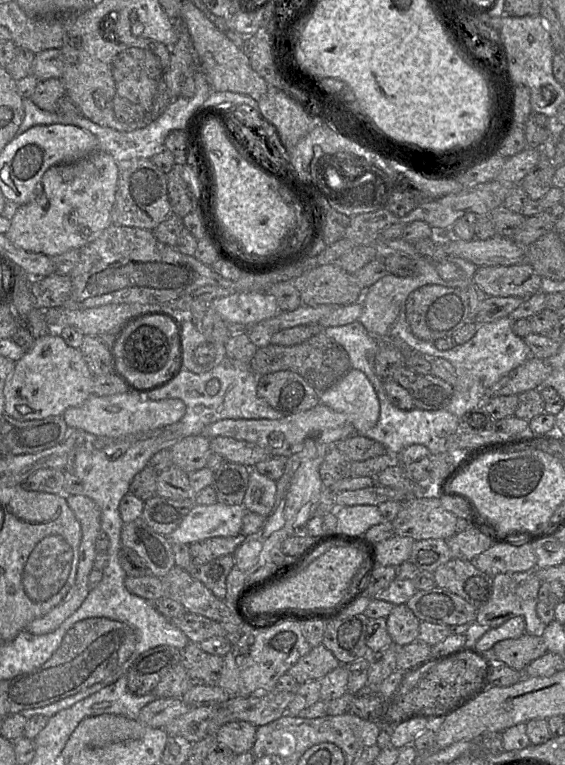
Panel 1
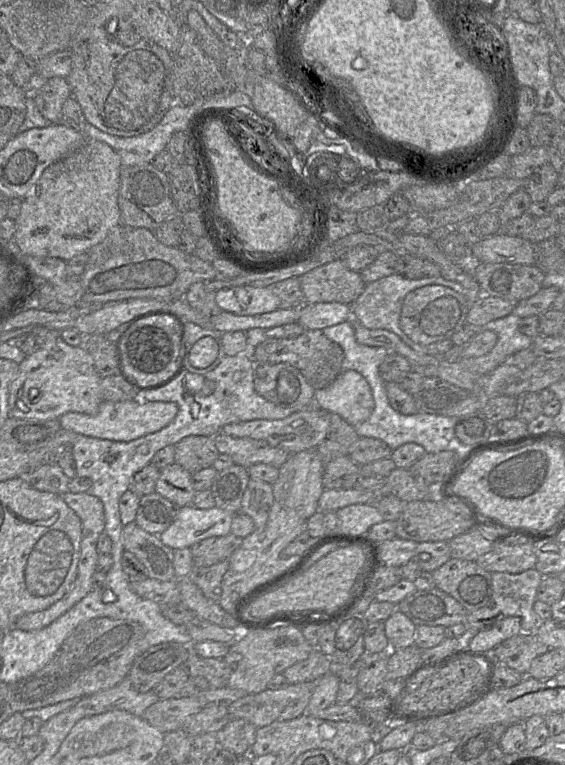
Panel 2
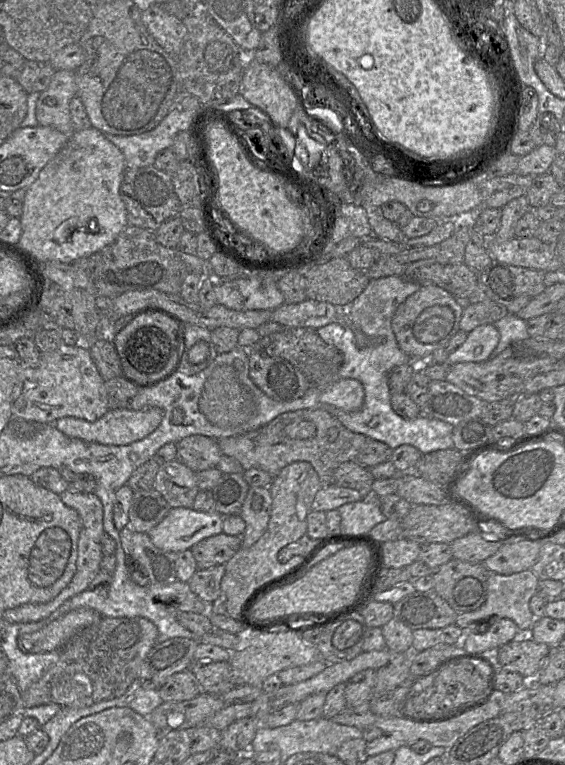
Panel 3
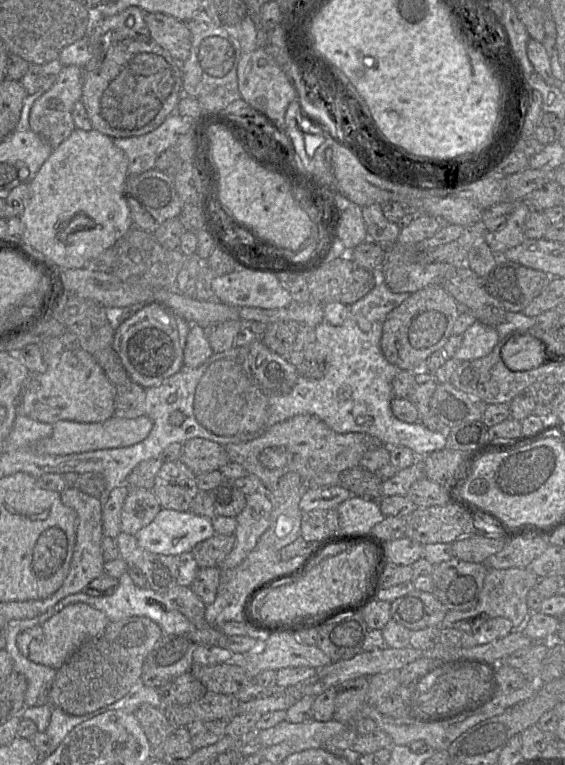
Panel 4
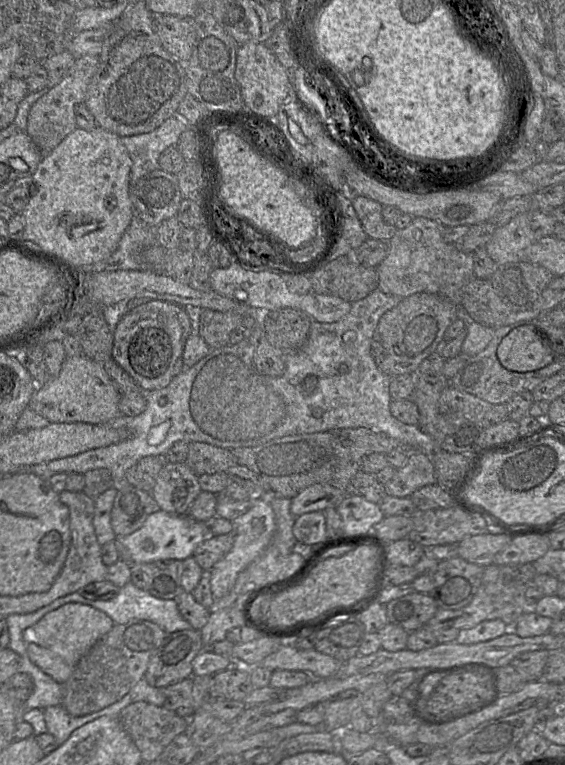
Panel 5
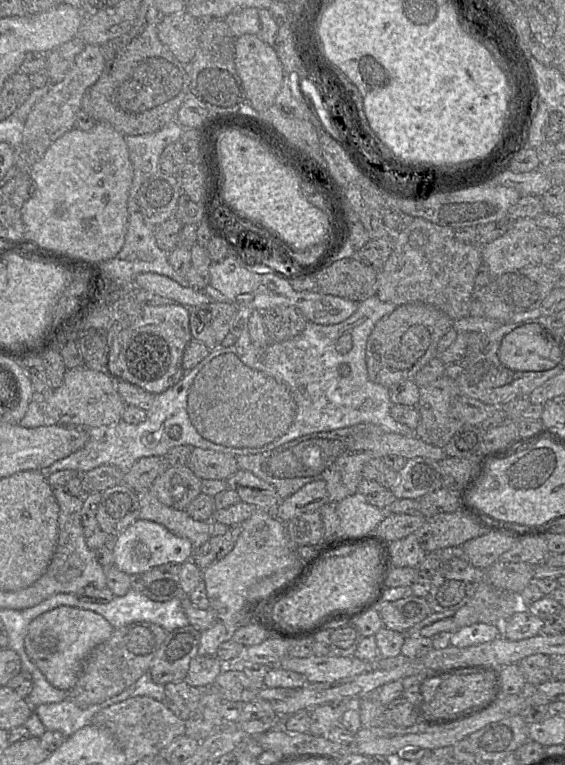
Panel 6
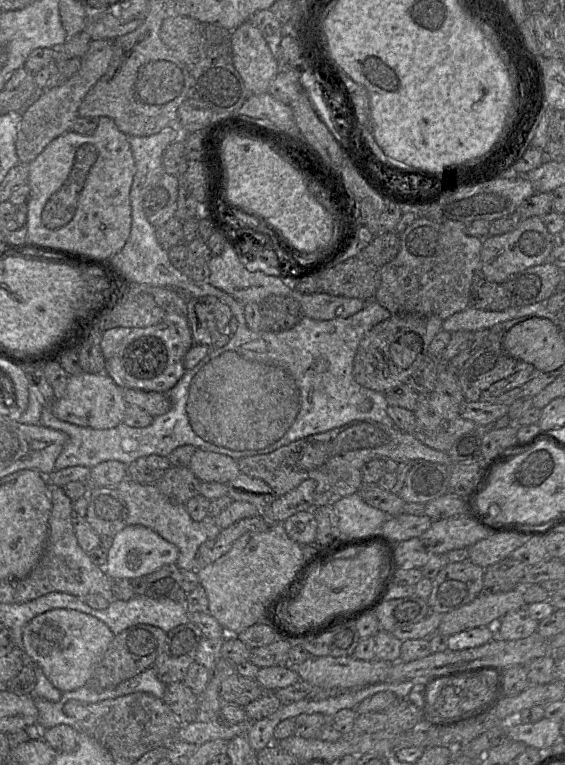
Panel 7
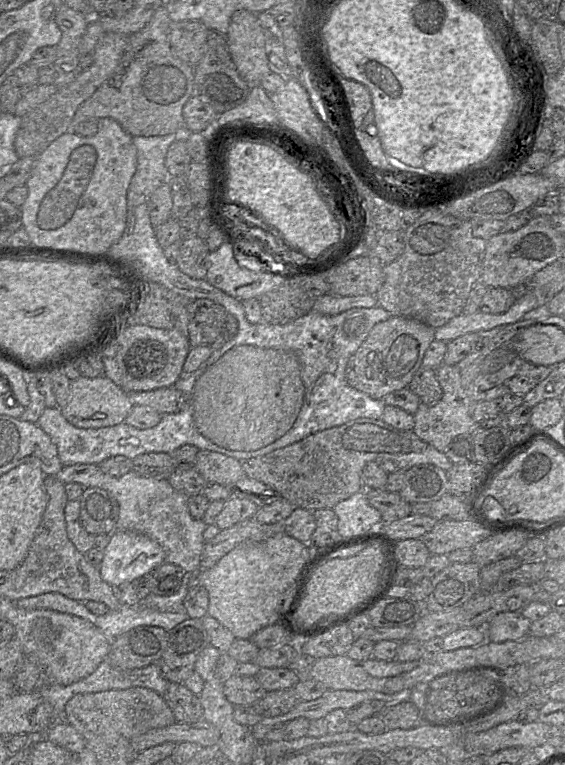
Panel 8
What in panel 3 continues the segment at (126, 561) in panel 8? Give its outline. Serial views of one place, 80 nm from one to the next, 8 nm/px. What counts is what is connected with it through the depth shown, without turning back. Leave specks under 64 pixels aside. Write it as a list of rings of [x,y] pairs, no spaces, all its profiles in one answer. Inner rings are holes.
[[[192,508],[170,509],[166,517],[148,532],[151,542],[159,549],[175,554],[190,550],[203,539],[222,533],[223,516],[217,512],[204,513]]]

